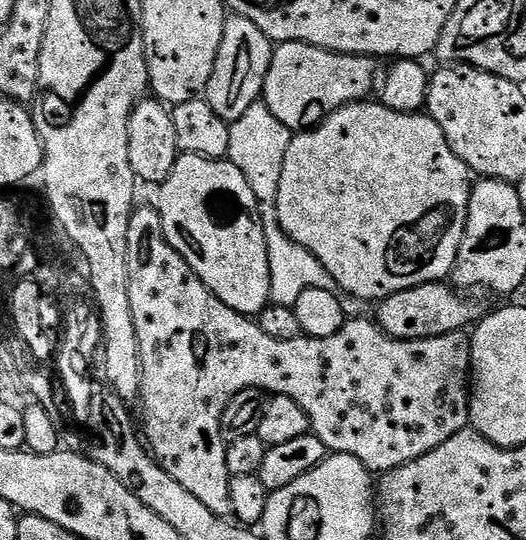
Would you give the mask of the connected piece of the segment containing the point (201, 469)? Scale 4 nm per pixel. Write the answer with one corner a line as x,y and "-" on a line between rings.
152,204
145,205
142,209
141,206
134,208
129,215
125,262
129,272
131,317
134,320
135,336
138,339
138,355
141,359
139,404
141,403
145,408
144,440
147,442
152,456
160,461
162,467
167,471
167,475
171,475
171,479
177,480
178,483
183,483
183,487
187,487
187,491
191,491
191,495
195,495
195,499
199,499
199,503
206,505
210,511
215,511
215,515
228,518
233,512
231,491
229,490
230,475
227,471
227,459
225,458
227,442
225,434
221,431
223,411
227,411
227,403
231,403
233,397
248,389
260,389
269,395
287,395
291,399
295,399
295,403
299,403
299,407
303,407
303,411
309,417
311,432
323,442
330,454
351,455
355,459
359,459
359,463
363,463
363,467
367,467
374,475
386,473
395,467
403,467
407,463
427,455
427,451
435,451
435,447
439,447
439,443
447,443
447,439
451,439
451,435
459,435
459,431
470,428
469,394
473,368
473,342
468,332
462,331
439,335
431,339
404,341
384,333
376,320
360,317
354,321
346,320
344,327
335,331
335,335
327,335
327,339
304,335
290,341
271,339
271,335
266,335
258,327
254,318
246,317
245,314
227,307
227,303
223,303
223,299
215,296
203,283
203,279
199,279
199,275
195,275
195,271
191,271
191,267
183,259
183,255
179,255
179,251
175,251
175,247
171,247
171,243
167,243
167,239
163,235
161,216

